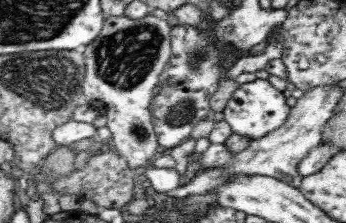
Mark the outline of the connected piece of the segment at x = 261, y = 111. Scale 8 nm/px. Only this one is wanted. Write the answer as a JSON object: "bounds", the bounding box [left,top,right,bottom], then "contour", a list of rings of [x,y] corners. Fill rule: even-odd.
{"bounds":[223,78,291,140],"contour":[[[256,78],[238,86],[226,103],[223,115],[224,120],[229,122],[233,133],[245,135],[252,140],[261,139],[281,127],[291,107],[286,105],[286,98],[282,91],[271,86],[268,80]]]}

